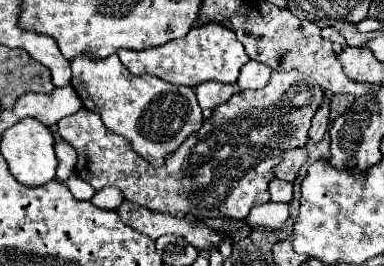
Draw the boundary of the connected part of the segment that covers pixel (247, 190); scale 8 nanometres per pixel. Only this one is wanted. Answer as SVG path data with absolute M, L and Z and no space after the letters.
M298 70L288 72L274 72L270 82L262 90L242 90L234 94L226 104L220 104L212 118L202 124L202 128L184 140L182 148L176 154L166 158L164 168L154 168L142 156L138 156L130 142L102 124L100 116L92 110L80 108L76 114L66 116L58 122L58 134L68 140L78 152L78 170L86 172L84 178L96 188L102 190L104 186L118 186L126 200L136 202L144 208L168 212L168 214L192 214L196 220L210 220L210 218L236 218L242 220L250 214L254 204L264 204L270 200L268 182L274 178L274 168L280 162L284 150L302 148L308 142L308 130L312 116L316 114L318 106L322 104L322 88L306 74Z

